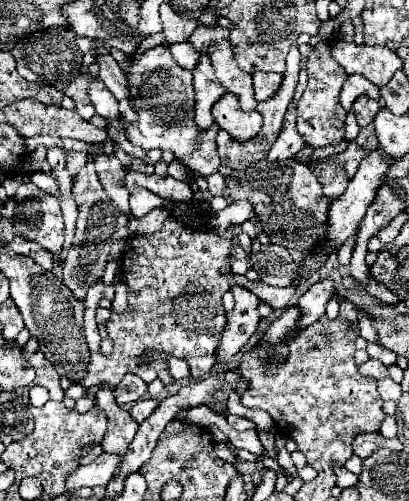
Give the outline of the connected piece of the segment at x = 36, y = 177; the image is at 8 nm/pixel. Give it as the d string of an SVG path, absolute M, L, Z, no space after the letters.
M42 170L32 172L32 174L30 174L30 182L36 184L40 190L50 192L50 194L54 194L54 196L60 198L60 192L58 192L58 186L56 186L56 180L54 180L52 176L48 176L46 172L42 172Z

